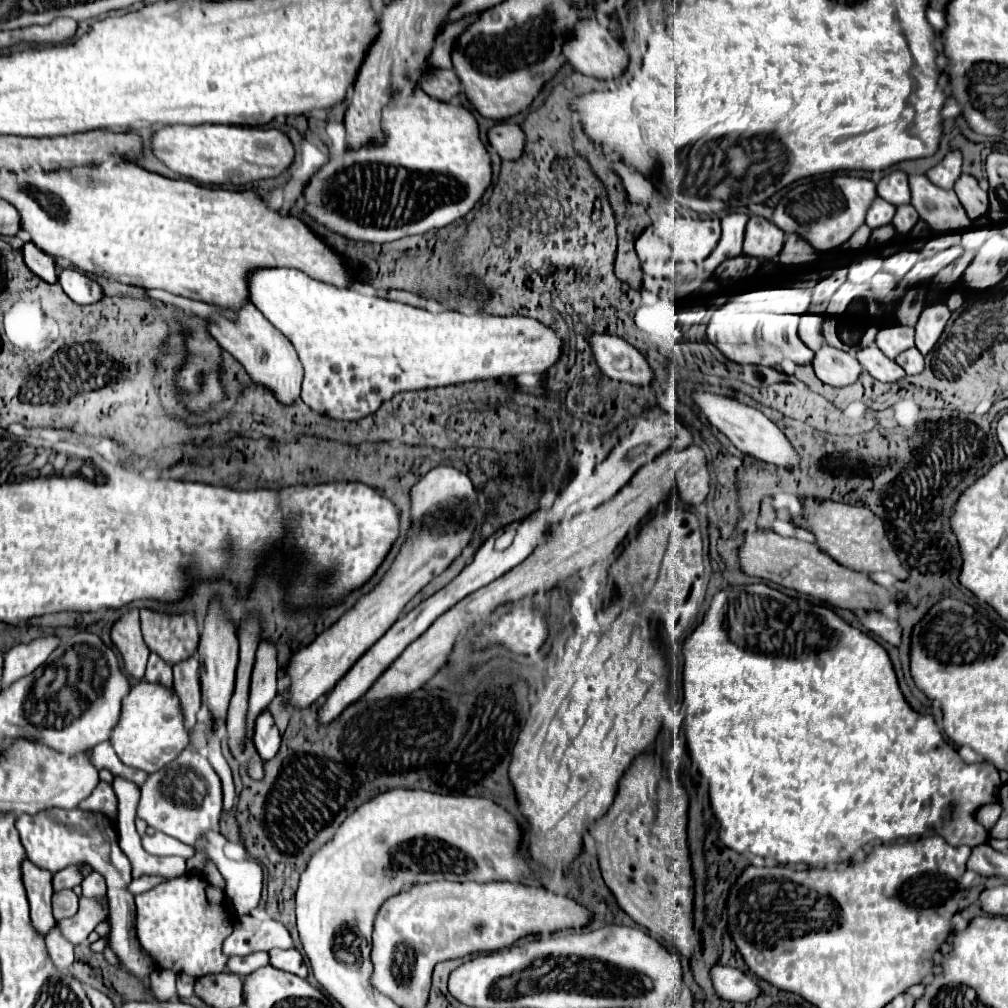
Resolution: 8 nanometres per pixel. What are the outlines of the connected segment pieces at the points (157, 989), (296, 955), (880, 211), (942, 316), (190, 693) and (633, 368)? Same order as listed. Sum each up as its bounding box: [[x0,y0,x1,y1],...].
[[150,970,176,1000],[268,948,306,978],[866,198,896,230],[916,301,951,354],[174,656,202,730],[588,334,652,386]]

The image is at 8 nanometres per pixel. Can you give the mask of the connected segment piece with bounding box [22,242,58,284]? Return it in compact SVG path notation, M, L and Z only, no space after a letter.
M28 242L24 248L24 262L26 266L36 274L40 276L44 282L58 282L58 272L56 272L56 262L52 256L48 256L46 252L42 252L34 242Z

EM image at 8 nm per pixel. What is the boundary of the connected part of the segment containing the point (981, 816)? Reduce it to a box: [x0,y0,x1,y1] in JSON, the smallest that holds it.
[976,804,1002,826]

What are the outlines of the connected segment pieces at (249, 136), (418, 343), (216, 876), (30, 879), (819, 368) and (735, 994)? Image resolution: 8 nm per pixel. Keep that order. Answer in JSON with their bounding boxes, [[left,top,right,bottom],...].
[[152,124,294,184],[250,268,564,420],[204,864,226,890],[22,858,54,934],[812,344,862,388],[712,966,760,1002]]

